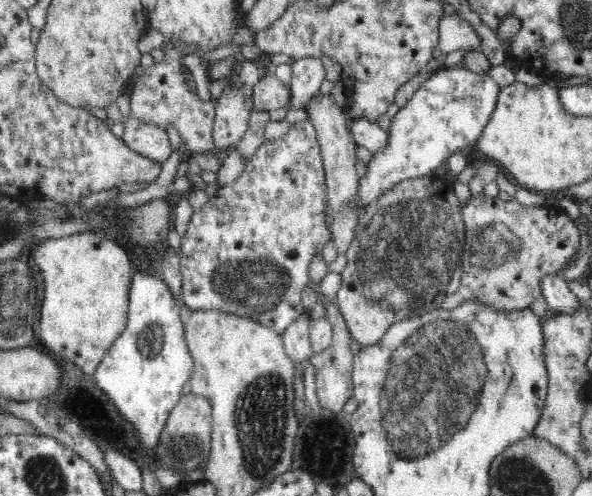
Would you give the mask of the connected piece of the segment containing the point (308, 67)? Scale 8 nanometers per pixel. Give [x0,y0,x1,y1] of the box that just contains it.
[292,58,325,106]

